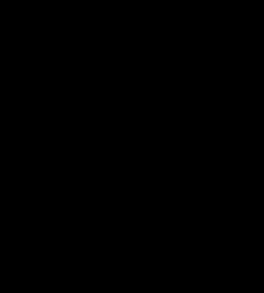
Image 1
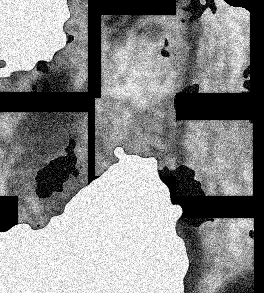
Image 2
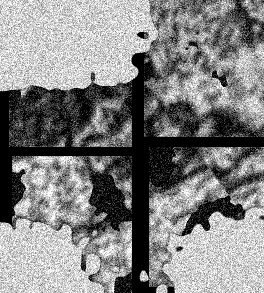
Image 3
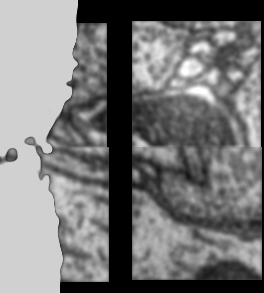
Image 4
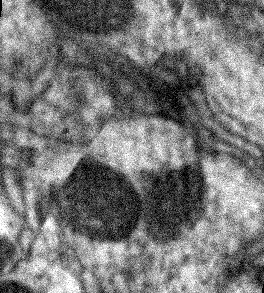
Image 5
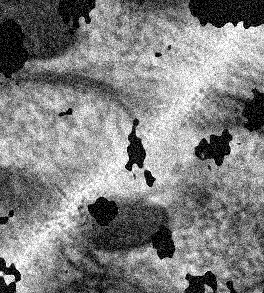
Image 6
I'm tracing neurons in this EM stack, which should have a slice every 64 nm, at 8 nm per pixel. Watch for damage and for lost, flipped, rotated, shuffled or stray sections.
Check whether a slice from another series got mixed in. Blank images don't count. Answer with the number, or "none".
none

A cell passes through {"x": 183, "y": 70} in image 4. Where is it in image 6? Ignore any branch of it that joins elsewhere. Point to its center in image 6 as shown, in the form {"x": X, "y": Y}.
{"x": 73, "y": 253}

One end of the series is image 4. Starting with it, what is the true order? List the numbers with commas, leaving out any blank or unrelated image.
4, 3, 2, 6, 5

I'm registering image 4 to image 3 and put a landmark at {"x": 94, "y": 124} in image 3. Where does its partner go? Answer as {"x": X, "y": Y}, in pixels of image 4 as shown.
{"x": 149, "y": 146}

